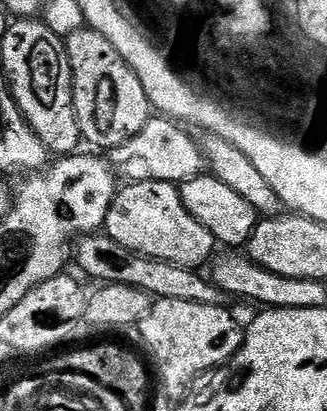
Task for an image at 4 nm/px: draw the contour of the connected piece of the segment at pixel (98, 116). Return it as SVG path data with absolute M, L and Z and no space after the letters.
M89 26L76 30L64 43L72 70L74 109L83 141L109 150L128 142L128 138L136 138L152 119L152 109L144 86L140 86L140 78L136 78L128 62L116 54L112 42L108 42L104 34Z

